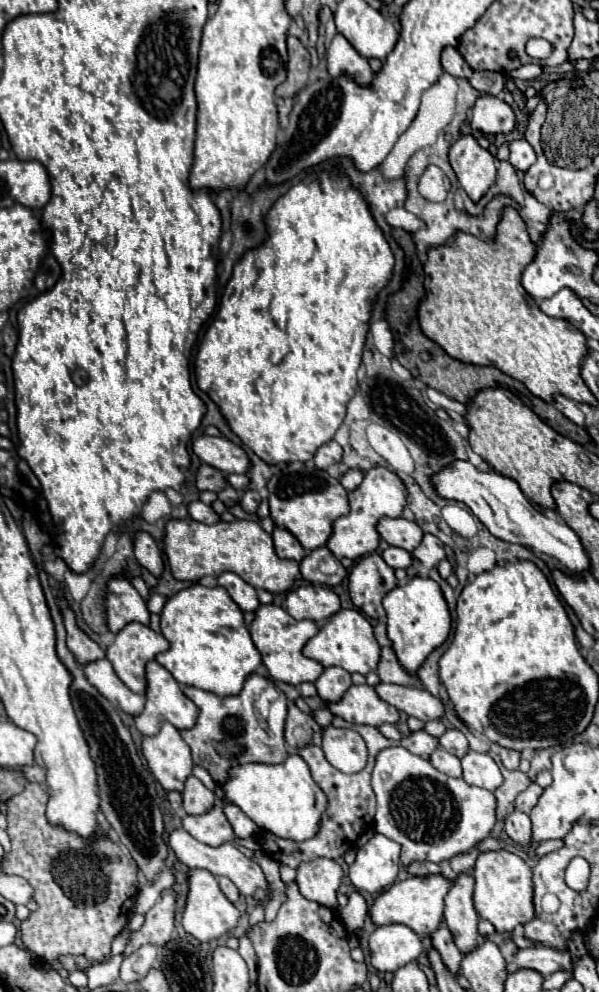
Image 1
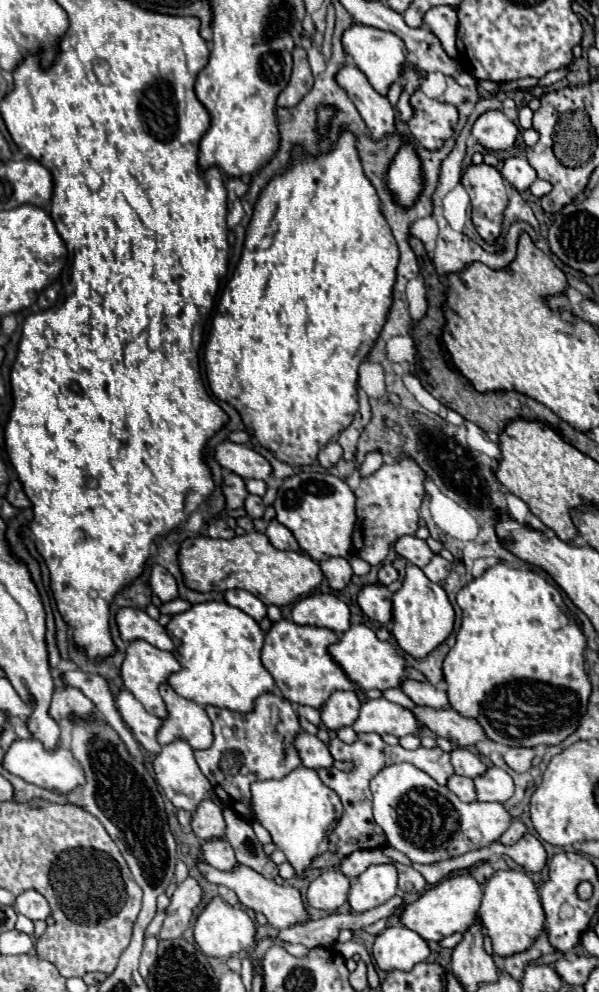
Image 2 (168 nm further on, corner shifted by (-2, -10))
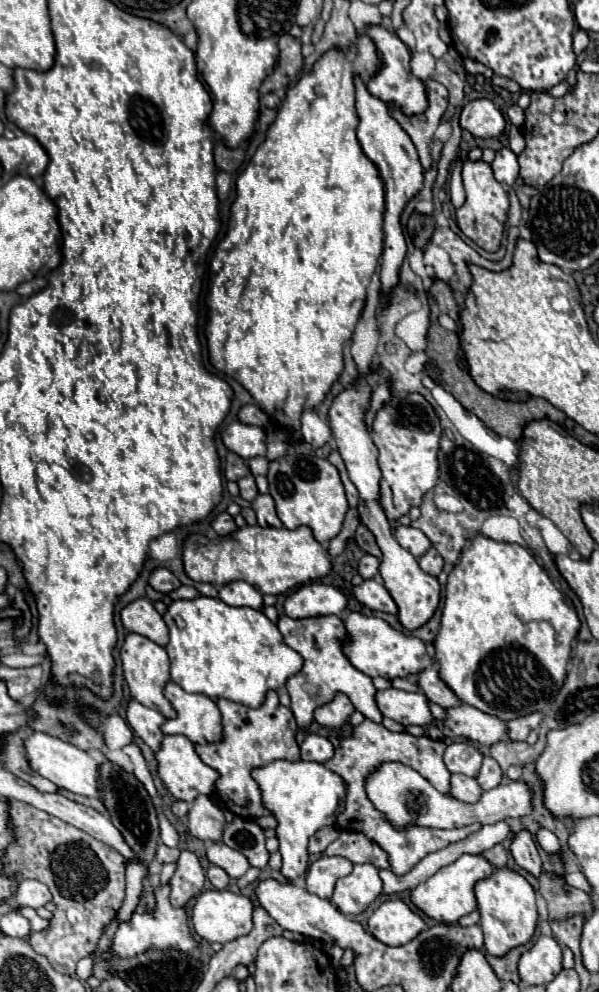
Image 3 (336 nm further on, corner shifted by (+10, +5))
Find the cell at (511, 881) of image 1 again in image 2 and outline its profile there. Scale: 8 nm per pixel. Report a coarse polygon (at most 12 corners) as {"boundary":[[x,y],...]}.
{"boundary":[[524,871],[484,883],[478,917],[494,953],[530,949],[544,909]]}

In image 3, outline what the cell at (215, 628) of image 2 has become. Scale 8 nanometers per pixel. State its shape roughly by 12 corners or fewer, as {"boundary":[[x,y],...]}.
{"boundary":[[260,610],[164,614],[170,678],[258,708],[302,668]]}

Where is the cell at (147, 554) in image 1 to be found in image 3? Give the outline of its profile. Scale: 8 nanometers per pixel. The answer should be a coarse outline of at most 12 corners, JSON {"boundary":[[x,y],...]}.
{"boundary":[[168,568],[150,574],[150,586],[162,594],[180,586]]}

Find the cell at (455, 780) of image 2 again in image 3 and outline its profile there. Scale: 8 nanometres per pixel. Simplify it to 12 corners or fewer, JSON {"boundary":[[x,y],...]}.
{"boundary":[[452,774],[450,794],[462,802],[476,802],[482,788],[474,778]]}

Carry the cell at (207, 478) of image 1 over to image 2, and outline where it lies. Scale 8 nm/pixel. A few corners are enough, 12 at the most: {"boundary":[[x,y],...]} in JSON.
{"boundary":[[224,475],[224,497],[230,509],[244,505],[248,489],[240,475]]}

